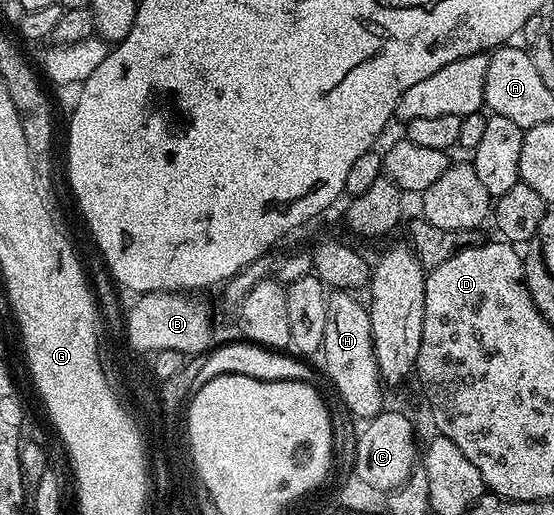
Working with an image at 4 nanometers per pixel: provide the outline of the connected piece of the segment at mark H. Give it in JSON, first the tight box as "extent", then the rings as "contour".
{"extent":[320,291,383,419],"contour":[[[334,291],[327,296],[328,319],[324,322],[324,343],[320,350],[322,365],[334,384],[337,400],[347,404],[355,419],[369,419],[383,412],[383,382],[378,375],[378,364],[374,354],[370,311],[357,301],[350,291]]]}

